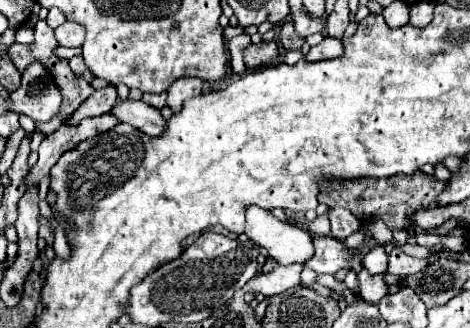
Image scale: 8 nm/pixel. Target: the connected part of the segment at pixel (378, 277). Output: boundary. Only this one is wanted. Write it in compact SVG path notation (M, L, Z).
M364 268L358 274L358 288L360 288L360 298L366 302L378 302L388 292L382 274L368 274L368 270Z

